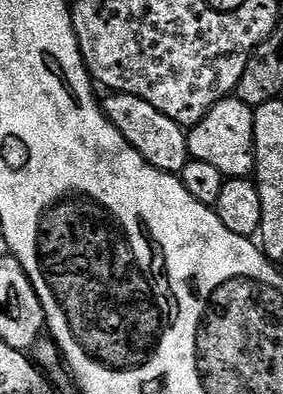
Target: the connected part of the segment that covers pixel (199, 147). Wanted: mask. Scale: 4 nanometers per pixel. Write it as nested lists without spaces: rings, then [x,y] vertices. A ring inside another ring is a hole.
[[[234,96],[222,98],[213,104],[213,108],[209,108],[209,112],[196,126],[190,127],[187,139],[192,159],[213,164],[213,168],[217,168],[224,179],[251,178],[255,168],[254,123],[255,112],[252,107]]]

